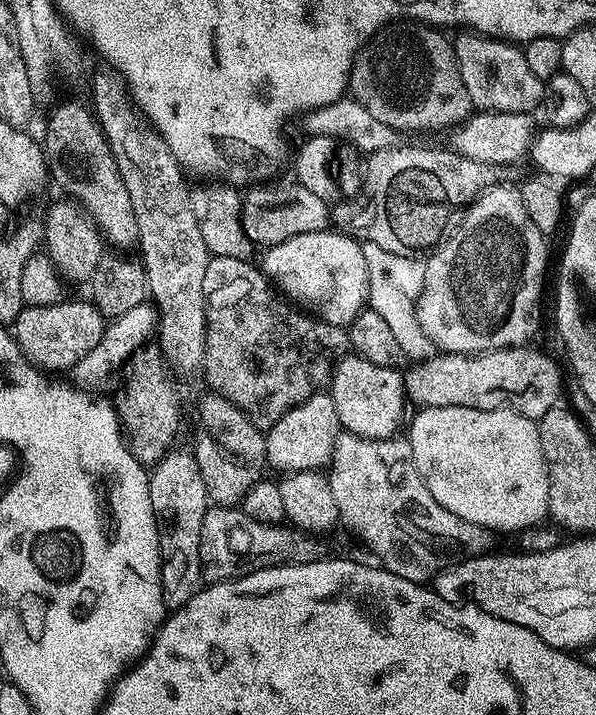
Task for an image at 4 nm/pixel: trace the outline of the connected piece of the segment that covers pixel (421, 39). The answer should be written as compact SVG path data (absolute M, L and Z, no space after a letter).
M401 18L395 21L394 29L396 33L392 33L391 27L385 26L375 32L373 36L369 36L368 41L360 47L356 57L352 60L352 73L348 76L351 95L362 106L366 106L366 110L370 110L370 114L374 114L374 118L378 118L378 122L386 122L386 126L396 129L401 134L407 134L408 131L412 132L436 132L439 128L445 130L451 129L453 126L462 124L469 116L473 115L474 105L470 94L466 94L466 86L462 82L462 74L456 65L456 54L450 40L443 36L439 27L423 23L418 20L410 20Z

